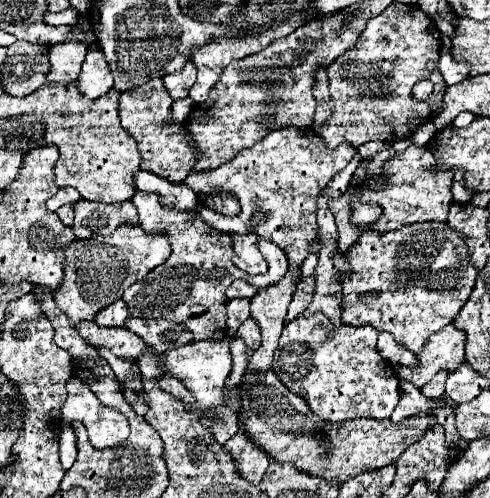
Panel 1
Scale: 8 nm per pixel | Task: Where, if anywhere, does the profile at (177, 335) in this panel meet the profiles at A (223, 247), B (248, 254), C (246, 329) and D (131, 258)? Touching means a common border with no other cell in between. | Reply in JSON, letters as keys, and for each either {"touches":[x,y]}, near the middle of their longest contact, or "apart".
{"A":{"touches":[169,320]},"B":"apart","C":"apart","D":"apart"}

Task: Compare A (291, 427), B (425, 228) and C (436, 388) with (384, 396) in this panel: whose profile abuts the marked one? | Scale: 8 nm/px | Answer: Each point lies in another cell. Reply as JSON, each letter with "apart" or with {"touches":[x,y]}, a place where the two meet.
{"A":{"touches":[313,411]},"B":{"touches":[361,326]},"C":"apart"}

